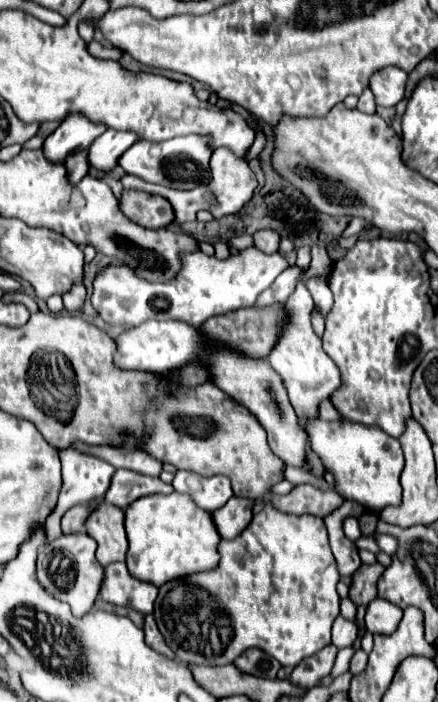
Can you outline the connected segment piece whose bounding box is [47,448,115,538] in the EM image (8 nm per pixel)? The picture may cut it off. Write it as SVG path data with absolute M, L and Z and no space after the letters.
M63 448L59 450L59 460L61 460L61 466L63 466L63 486L61 486L61 492L59 492L59 500L57 500L57 506L55 510L51 512L51 516L47 518L47 532L51 538L57 538L61 534L59 530L59 518L63 516L63 512L67 512L69 508L77 506L77 504L83 504L83 502L91 502L95 498L103 498L105 494L105 488L109 488L109 480L115 472L115 468L97 458L97 456L89 456L89 454L81 454L73 448Z

